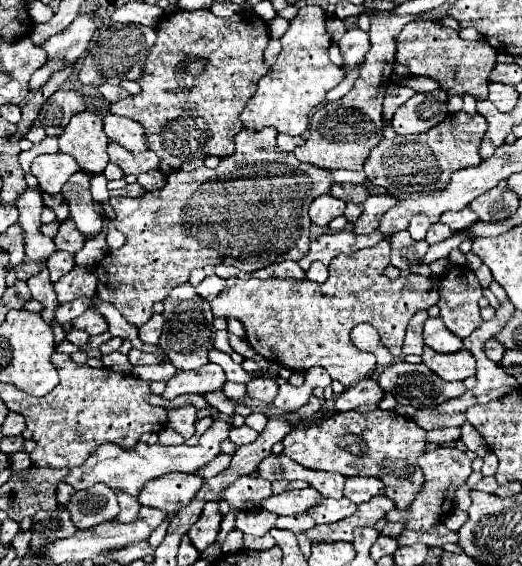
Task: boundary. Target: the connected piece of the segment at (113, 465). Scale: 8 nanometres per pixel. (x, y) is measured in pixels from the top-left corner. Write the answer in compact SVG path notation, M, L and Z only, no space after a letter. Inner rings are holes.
M216 420L212 424L212 428L208 432L204 432L194 446L188 446L188 444L182 444L182 446L152 444L152 446L148 446L148 444L138 442L132 450L126 450L118 444L106 442L106 444L98 446L98 450L94 454L90 454L90 458L86 460L84 466L72 468L66 476L66 482L72 484L76 490L92 488L94 484L102 482L102 484L110 486L114 492L124 492L124 494L138 496L142 486L152 478L158 478L158 476L164 476L164 474L170 474L170 472L194 474L200 466L208 464L212 458L216 458L220 454L220 442L228 438L228 432L230 432L230 422Z

